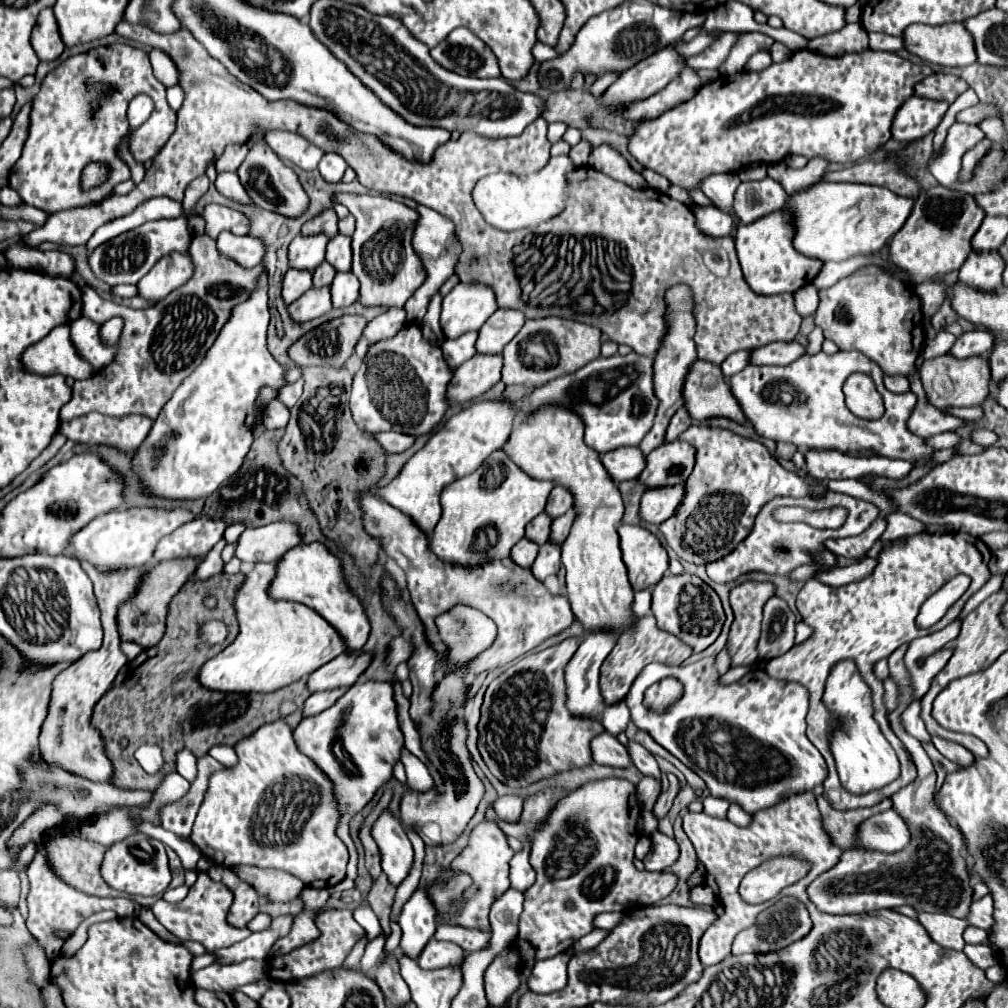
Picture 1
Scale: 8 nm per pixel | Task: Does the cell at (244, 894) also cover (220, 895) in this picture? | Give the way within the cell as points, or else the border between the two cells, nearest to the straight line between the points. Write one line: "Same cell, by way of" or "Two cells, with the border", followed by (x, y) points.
Two cells, with the border (208, 871), (214, 881), (223, 883), (233, 893), (233, 903), (227, 914), (227, 922), (237, 929), (247, 928)

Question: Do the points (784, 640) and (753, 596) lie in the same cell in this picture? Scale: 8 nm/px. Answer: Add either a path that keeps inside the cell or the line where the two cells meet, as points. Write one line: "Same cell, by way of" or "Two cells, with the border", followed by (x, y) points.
Two cells, with the border (760, 663), (757, 644), (761, 637), (763, 608), (768, 599), (775, 596)

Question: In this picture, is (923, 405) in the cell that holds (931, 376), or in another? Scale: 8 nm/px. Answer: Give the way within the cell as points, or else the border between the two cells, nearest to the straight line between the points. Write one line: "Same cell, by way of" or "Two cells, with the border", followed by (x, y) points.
Two cells, with the border (918, 373), (921, 376), (921, 382), (928, 394), (930, 403), (945, 411)

